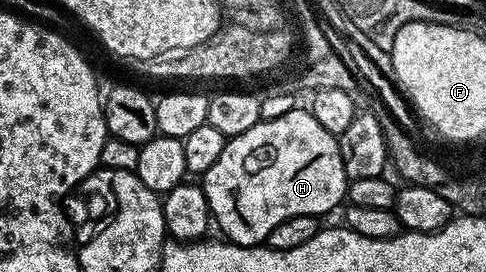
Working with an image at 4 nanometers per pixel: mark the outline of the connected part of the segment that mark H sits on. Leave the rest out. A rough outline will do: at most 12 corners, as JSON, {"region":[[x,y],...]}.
{"region":[[291,109],[227,138],[211,220],[259,246],[346,197],[339,140]]}

